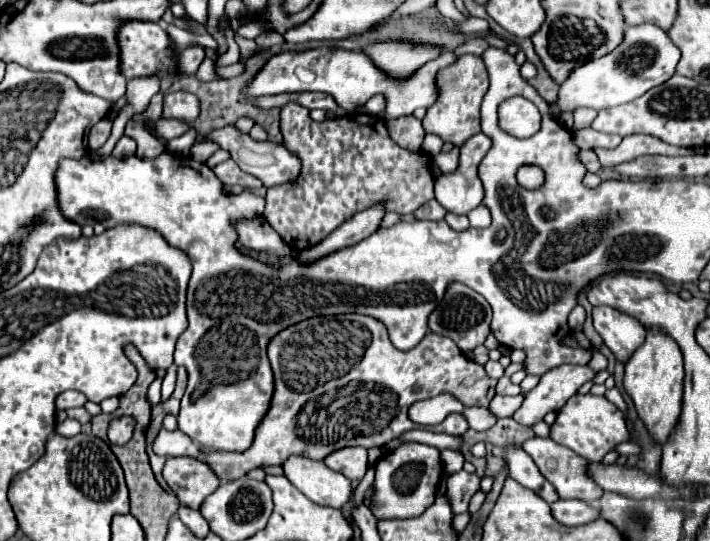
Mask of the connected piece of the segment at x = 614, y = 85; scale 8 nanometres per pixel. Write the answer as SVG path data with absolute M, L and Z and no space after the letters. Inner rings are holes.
M656 25L626 27L624 41L612 53L600 59L592 59L572 71L572 75L560 85L558 105L564 113L564 111L574 111L576 107L606 109L606 107L630 103L640 95L644 95L648 89L668 81L674 75L678 59L680 59L680 51L670 41L666 31L658 29Z

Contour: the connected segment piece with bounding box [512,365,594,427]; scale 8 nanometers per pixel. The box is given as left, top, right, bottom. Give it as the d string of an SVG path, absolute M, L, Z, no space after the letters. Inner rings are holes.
M558 365L540 377L540 383L524 393L520 409L514 411L514 419L522 425L534 425L550 411L558 411L564 403L578 393L578 389L594 377L594 371L586 365Z

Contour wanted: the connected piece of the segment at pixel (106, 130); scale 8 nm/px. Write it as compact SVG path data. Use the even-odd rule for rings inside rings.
M108 119L98 121L98 123L92 127L90 135L88 135L88 147L90 147L90 151L102 147L102 145L106 143L106 139L110 137L110 131L112 131L112 121L108 121Z

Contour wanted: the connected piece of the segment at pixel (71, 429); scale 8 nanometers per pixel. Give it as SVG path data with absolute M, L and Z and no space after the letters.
M66 419L64 423L60 423L60 425L56 427L56 431L58 431L60 435L64 435L64 437L74 437L74 435L80 433L80 423L78 423L76 419Z

